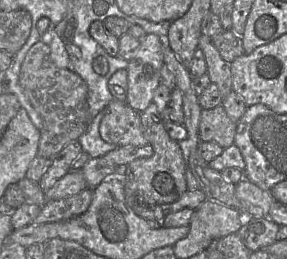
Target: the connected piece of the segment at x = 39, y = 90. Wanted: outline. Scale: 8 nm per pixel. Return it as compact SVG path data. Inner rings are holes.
M41 41L27 52L21 65L19 83L42 121L38 151L26 172L29 180L38 183L61 149L77 141L92 123L93 117L87 102L88 88L77 73L56 66L50 59L49 46Z

